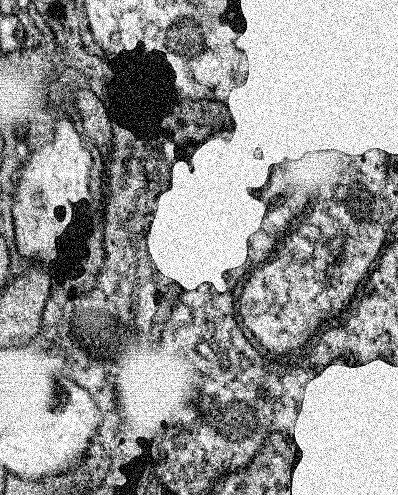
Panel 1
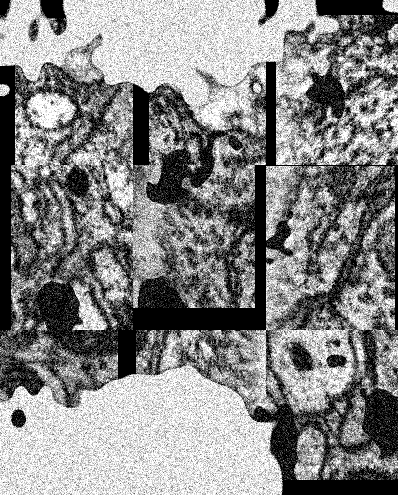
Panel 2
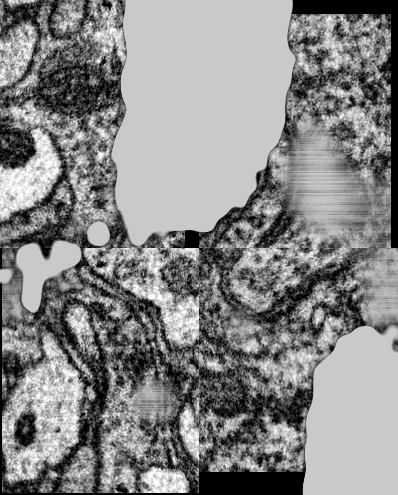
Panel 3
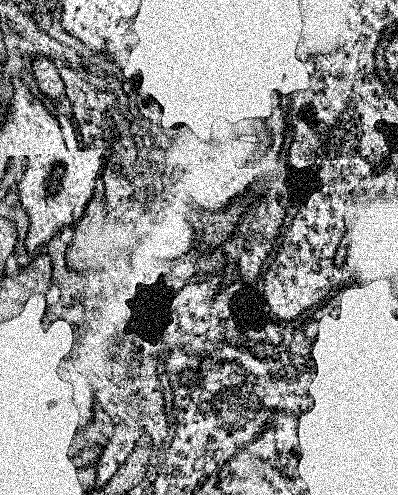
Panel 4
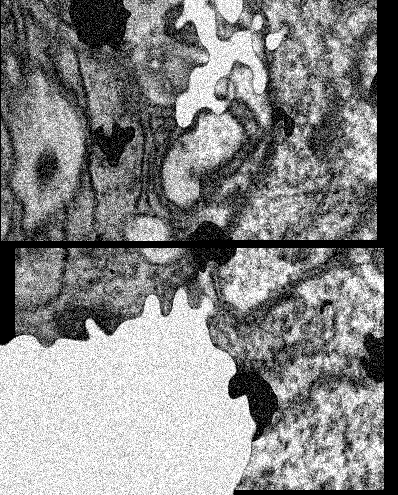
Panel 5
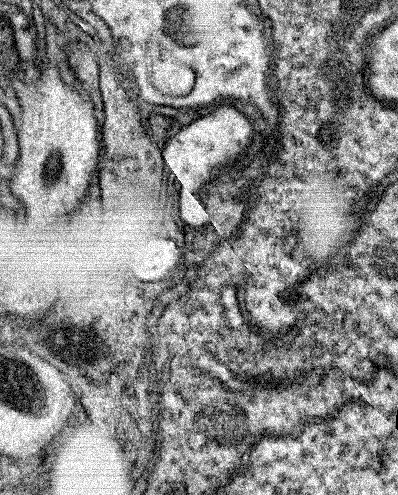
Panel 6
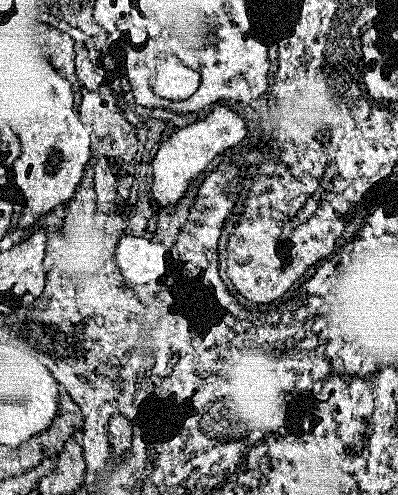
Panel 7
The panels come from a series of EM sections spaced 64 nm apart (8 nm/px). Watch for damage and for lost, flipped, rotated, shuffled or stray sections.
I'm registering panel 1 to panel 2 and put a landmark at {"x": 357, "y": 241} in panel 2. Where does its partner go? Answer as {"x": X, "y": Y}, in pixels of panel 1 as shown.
{"x": 376, "y": 259}

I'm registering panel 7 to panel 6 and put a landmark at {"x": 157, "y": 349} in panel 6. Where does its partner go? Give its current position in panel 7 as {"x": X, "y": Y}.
{"x": 159, "y": 352}

